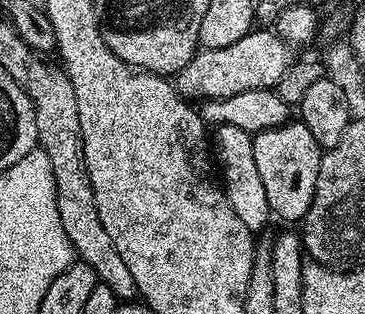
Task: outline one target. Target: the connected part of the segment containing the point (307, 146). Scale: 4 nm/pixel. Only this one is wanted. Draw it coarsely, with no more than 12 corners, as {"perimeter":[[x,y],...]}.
{"perimeter":[[300,119],[253,134],[270,213],[301,222],[323,149]]}

